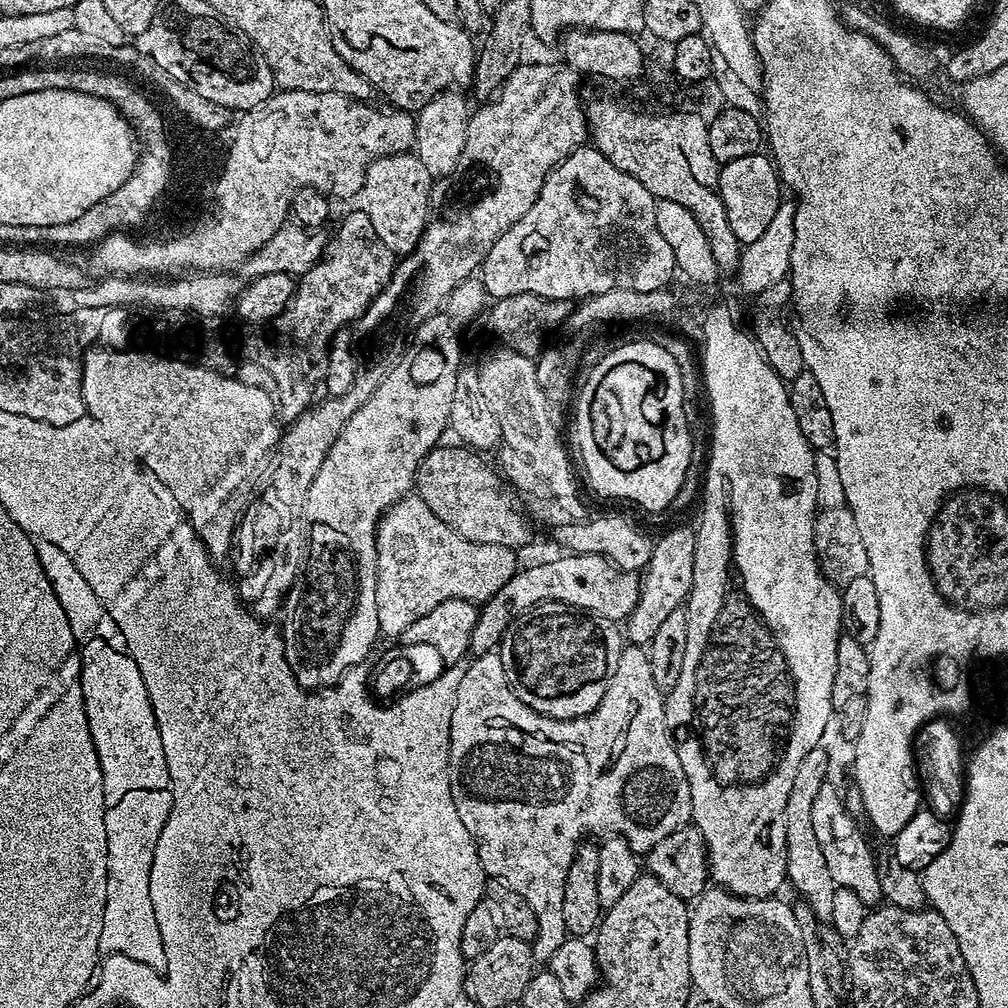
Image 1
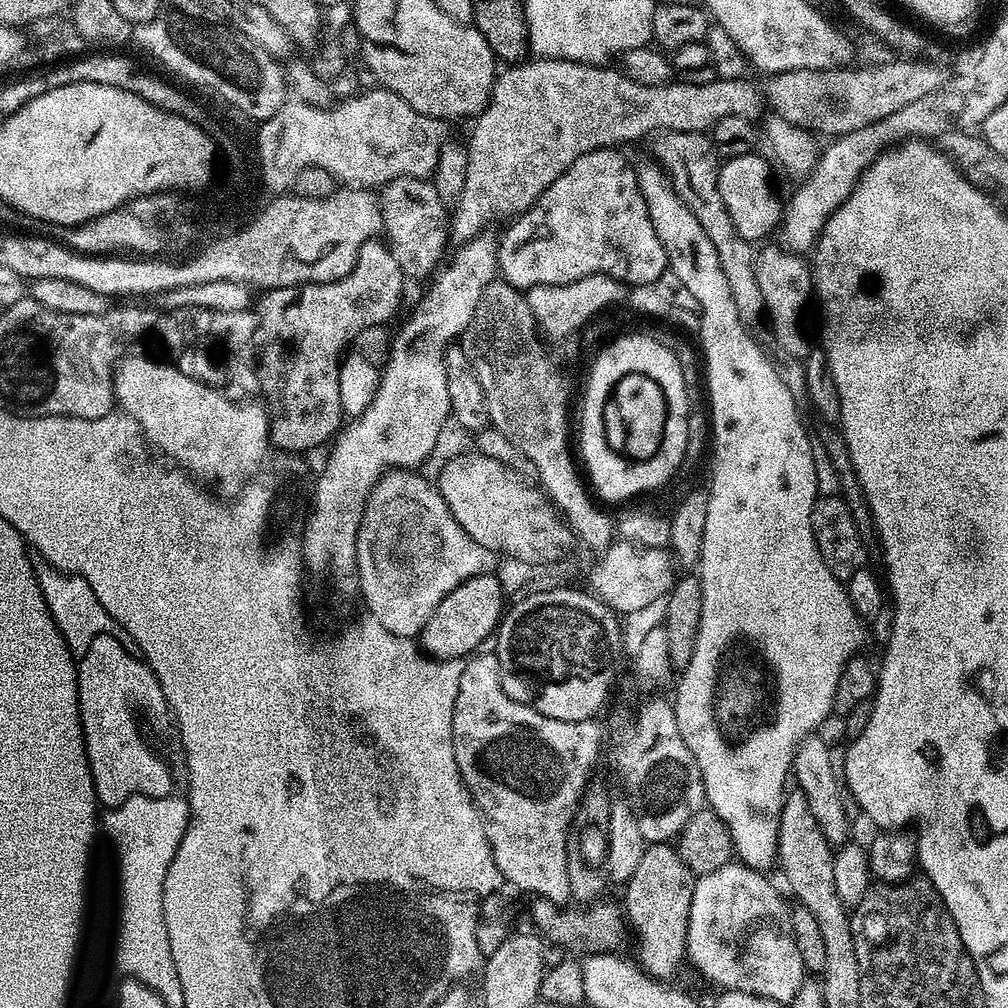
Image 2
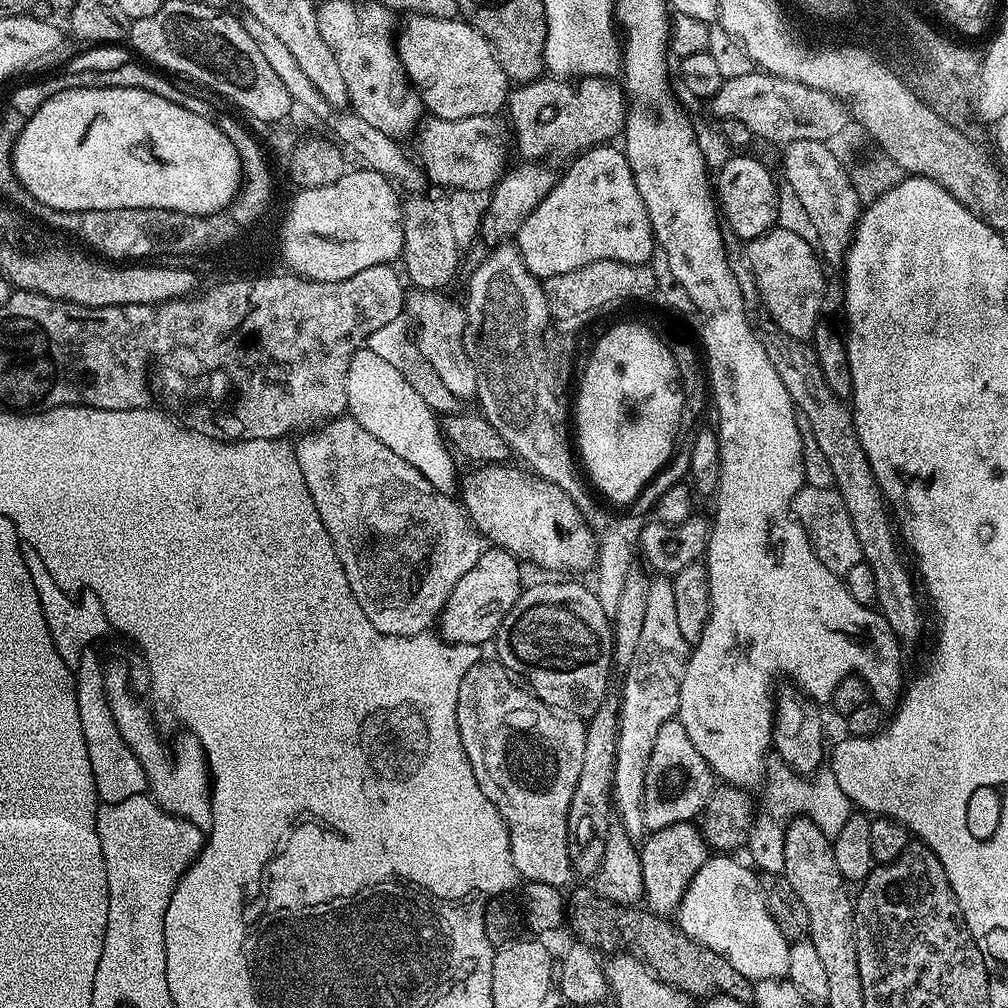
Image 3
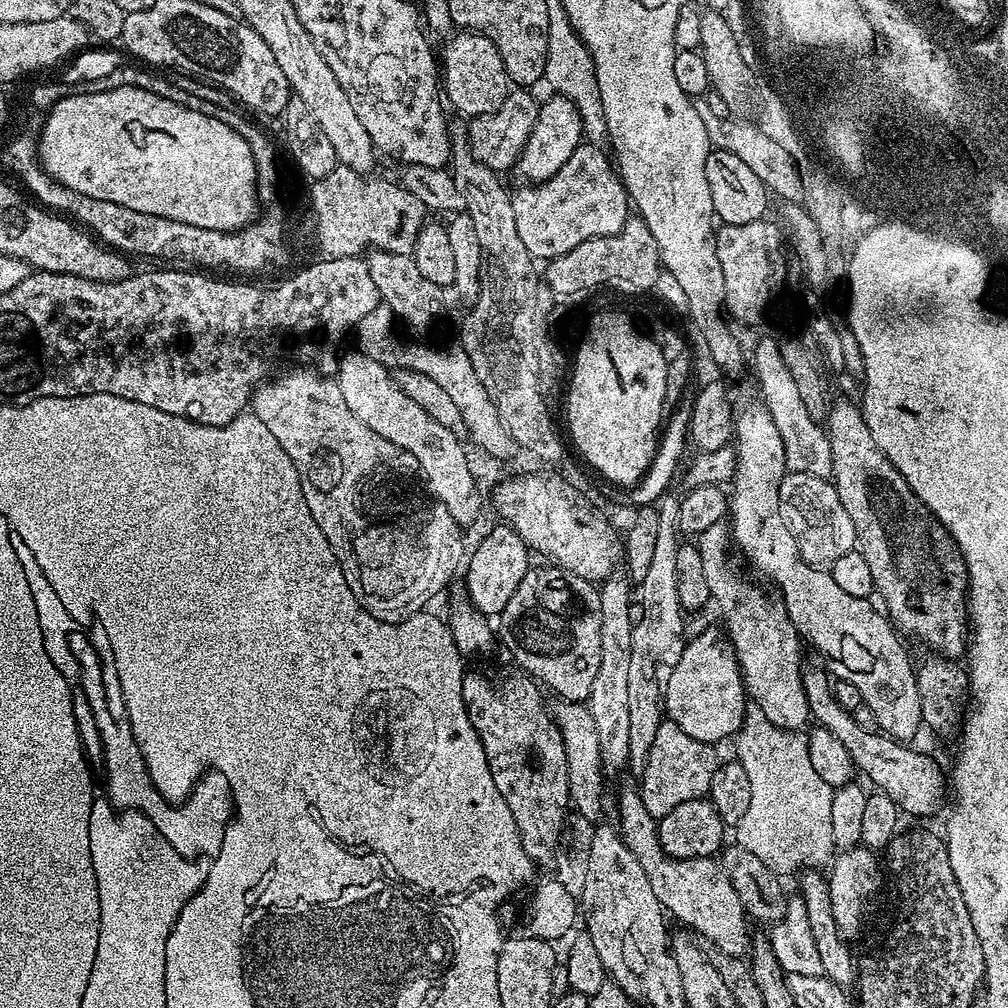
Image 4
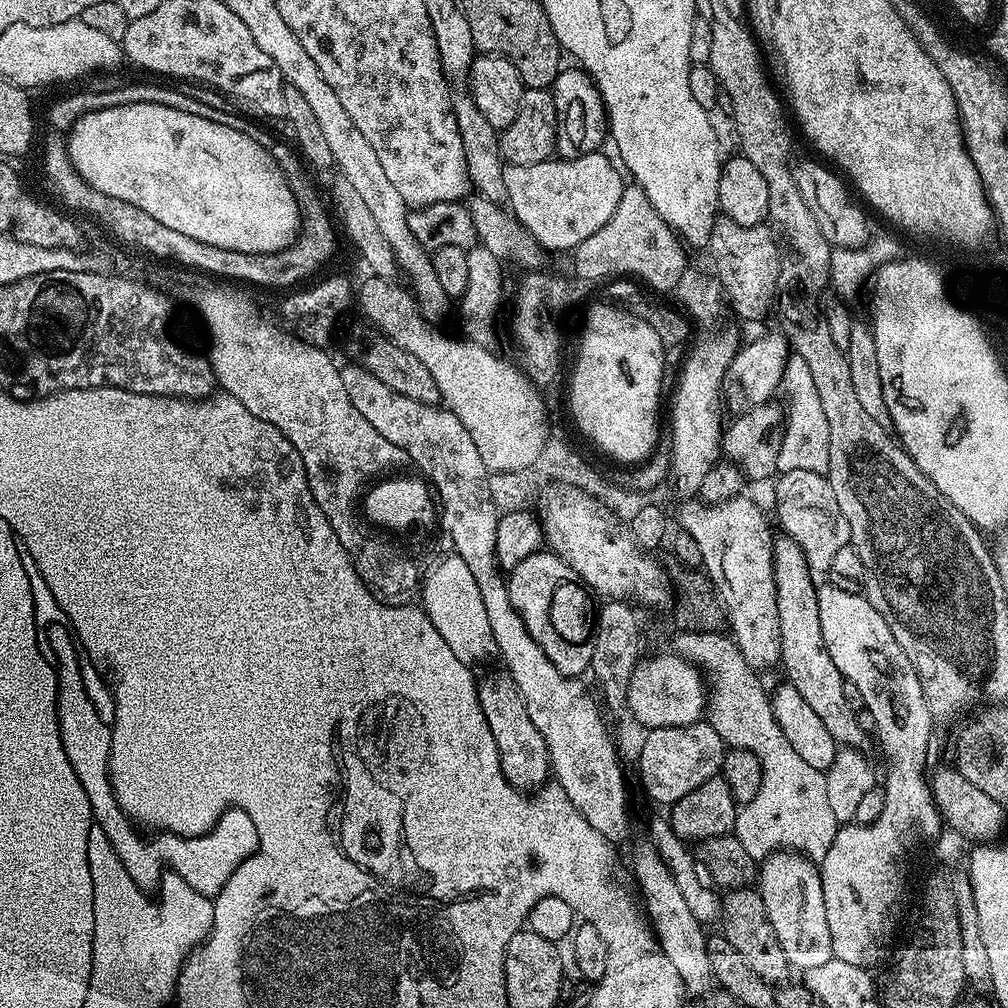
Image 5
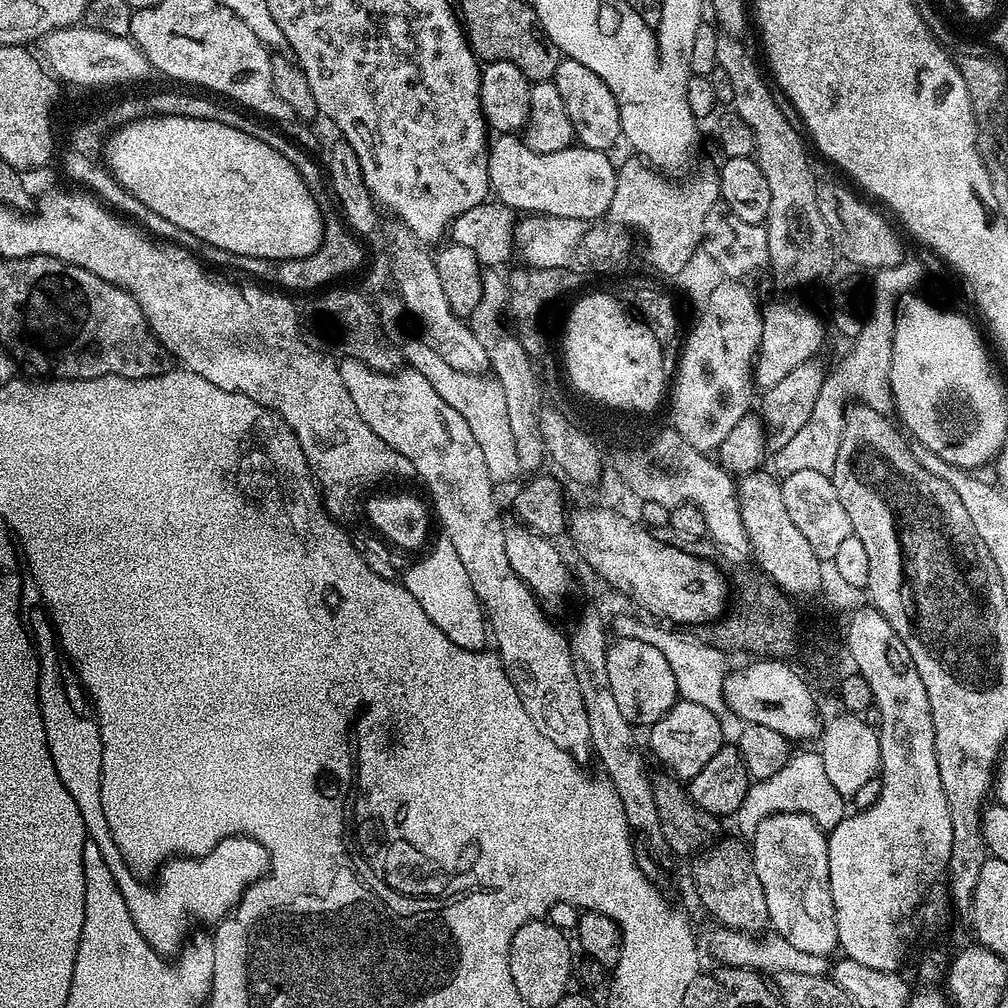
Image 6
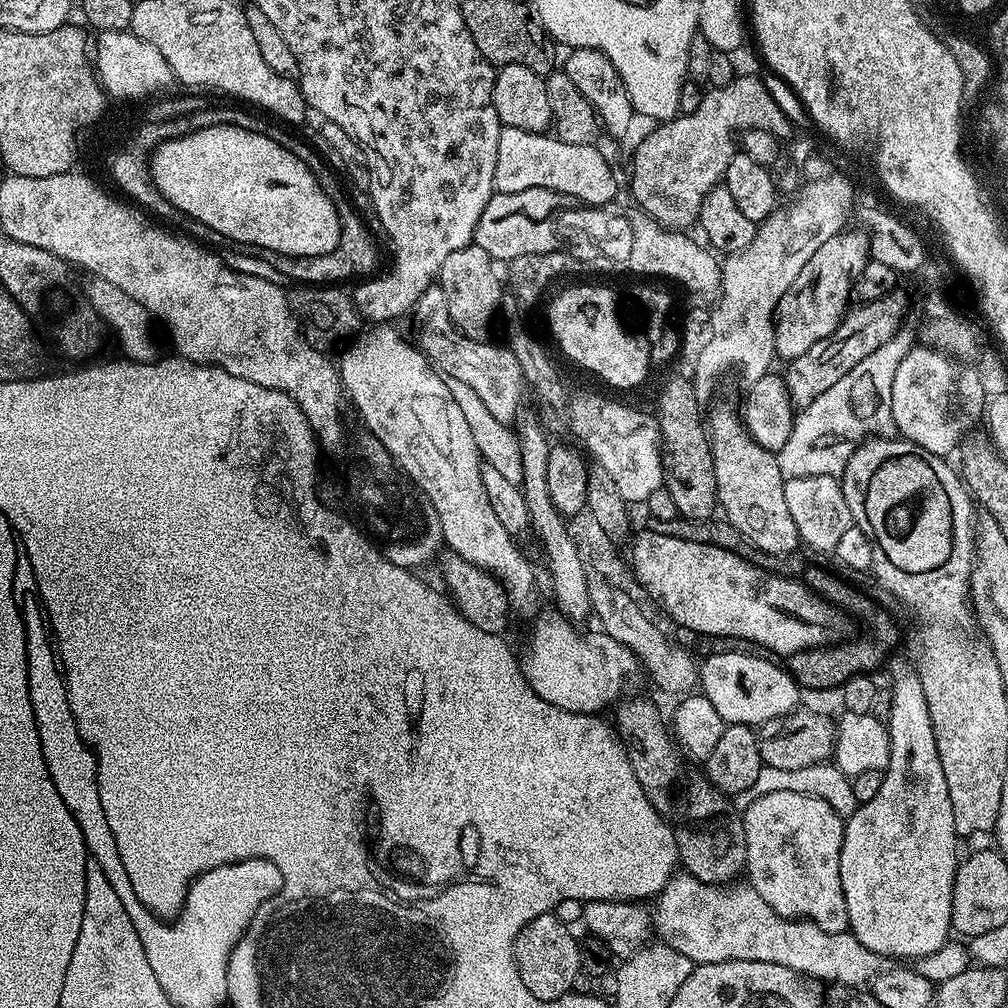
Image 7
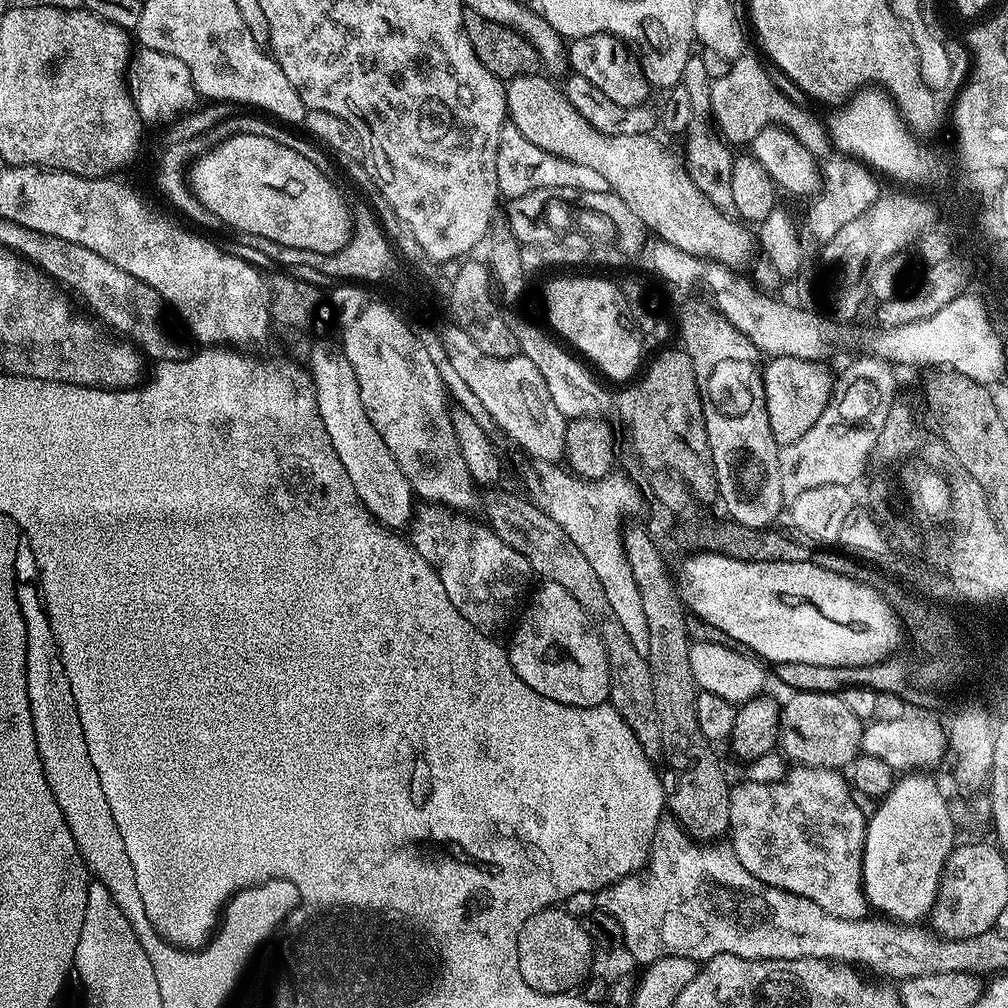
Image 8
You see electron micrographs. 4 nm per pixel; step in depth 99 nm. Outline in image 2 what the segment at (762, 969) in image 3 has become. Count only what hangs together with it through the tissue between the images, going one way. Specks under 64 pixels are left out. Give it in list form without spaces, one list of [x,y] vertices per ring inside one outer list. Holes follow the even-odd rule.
[[[733,862],[722,866],[718,870],[714,870],[709,876],[702,876],[696,880],[694,886],[694,894],[690,902],[690,918],[688,919],[688,950],[687,959],[704,974],[708,980],[713,980],[720,990],[742,990],[746,994],[754,994],[762,998],[770,998],[774,1002],[778,1002],[782,1006],[791,1005],[794,994],[798,994],[798,990],[804,985],[806,979],[806,969],[803,964],[802,955],[798,950],[798,944],[795,941],[795,934],[792,933],[792,913],[789,905],[784,905],[784,900],[780,897],[780,892],[767,880],[763,871],[755,868],[747,868],[742,863]]]

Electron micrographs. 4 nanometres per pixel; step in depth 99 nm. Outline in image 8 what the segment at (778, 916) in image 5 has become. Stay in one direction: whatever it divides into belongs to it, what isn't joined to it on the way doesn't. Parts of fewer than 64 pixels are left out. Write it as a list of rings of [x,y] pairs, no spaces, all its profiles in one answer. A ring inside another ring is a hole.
[[[803,766],[789,767],[788,777],[785,780],[776,780],[773,784],[763,784],[762,781],[756,780],[753,784],[740,784],[731,789],[728,794],[728,809],[730,810],[730,846],[736,851],[738,862],[754,874],[764,884],[769,884],[775,888],[786,890],[790,894],[798,894],[802,898],[810,898],[810,902],[815,902],[817,906],[822,906],[826,914],[834,914],[838,918],[847,920],[863,920],[869,915],[870,909],[868,899],[864,896],[864,890],[860,883],[860,849],[864,846],[864,825],[866,823],[866,812],[863,812],[855,804],[853,793],[850,791],[850,785],[839,771],[831,768],[805,768]]]

